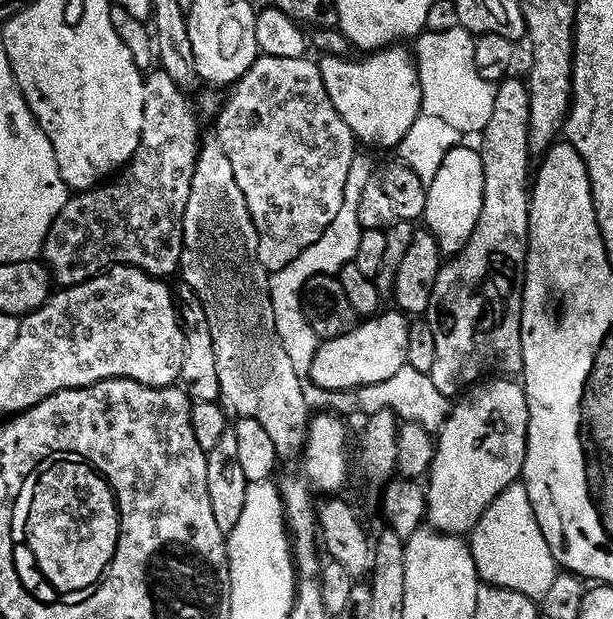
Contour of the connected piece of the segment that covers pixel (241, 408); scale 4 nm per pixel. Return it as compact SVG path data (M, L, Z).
M218 139L201 146L184 223L180 277L196 291L208 315L225 404L234 408L238 417L256 419L276 443L283 462L301 458L312 420L302 390L304 377L292 367L281 342L270 290L271 274L258 254L258 227L236 181L232 159Z

